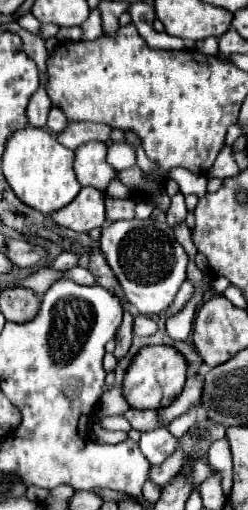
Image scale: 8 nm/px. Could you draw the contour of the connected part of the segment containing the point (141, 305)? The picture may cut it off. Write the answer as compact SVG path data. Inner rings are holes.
M153 218L107 222L101 228L99 248L115 272L125 298L141 314L161 314L171 306L181 282L185 280L187 254L177 242L175 232L165 222Z

